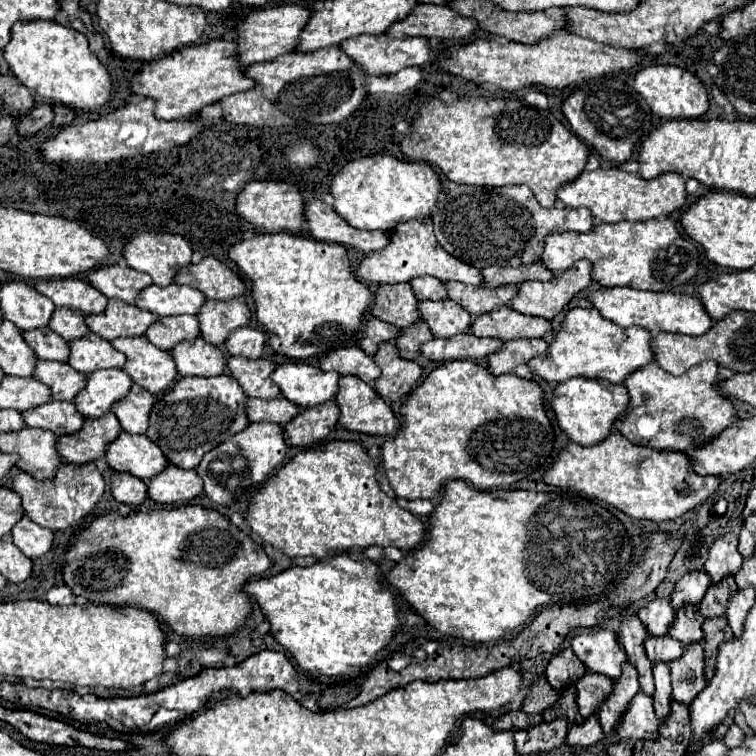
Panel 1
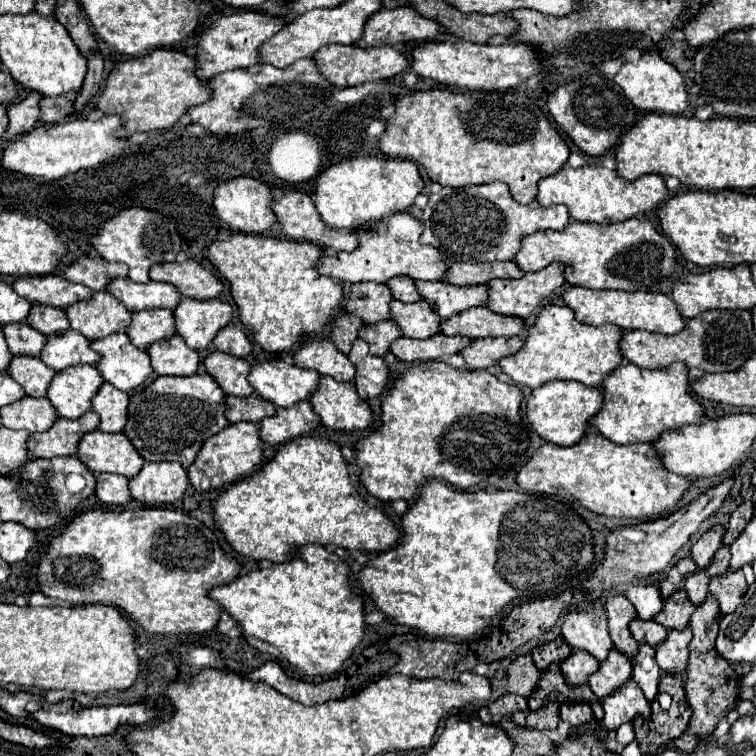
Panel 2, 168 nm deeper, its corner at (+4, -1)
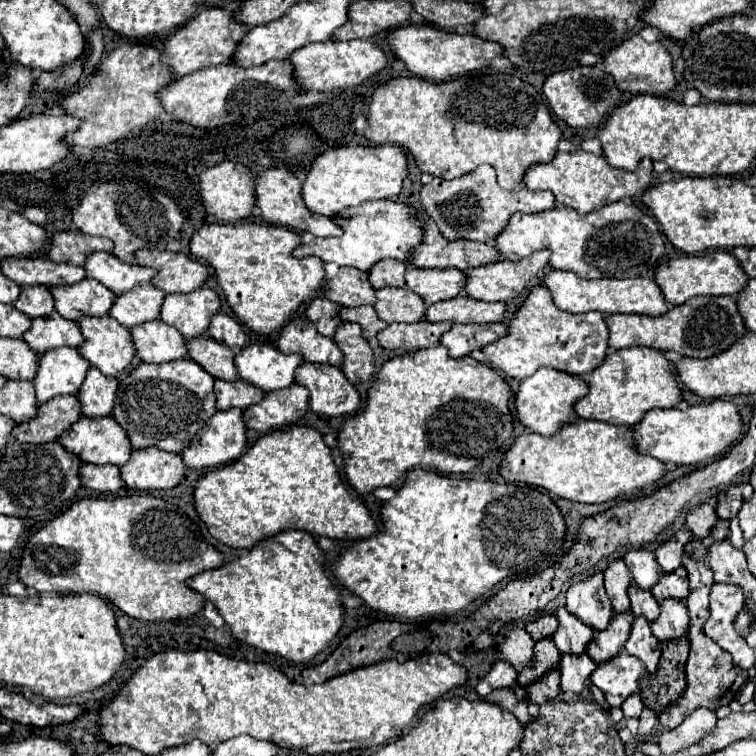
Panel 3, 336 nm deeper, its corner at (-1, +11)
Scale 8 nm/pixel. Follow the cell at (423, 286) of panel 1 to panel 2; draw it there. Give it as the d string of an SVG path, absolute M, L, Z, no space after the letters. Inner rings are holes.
M395 276L393 280L387 282L387 286L391 288L391 296L395 300L401 300L401 302L417 302L417 300L421 300L421 296L415 290L415 282L411 278L407 278L407 276Z

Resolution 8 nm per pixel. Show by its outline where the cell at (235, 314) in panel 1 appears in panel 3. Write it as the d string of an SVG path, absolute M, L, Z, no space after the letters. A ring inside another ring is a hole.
M200 288L190 294L168 294L162 306L162 322L178 328L186 340L204 336L210 318L220 312L220 296L210 288Z

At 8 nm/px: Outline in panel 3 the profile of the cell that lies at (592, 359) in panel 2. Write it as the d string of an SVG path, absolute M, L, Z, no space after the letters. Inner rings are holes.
M536 286L530 290L522 308L514 314L508 324L510 332L502 340L482 348L486 352L490 366L500 368L506 376L522 380L532 376L538 368L550 366L568 374L586 376L596 370L608 350L608 326L606 318L600 312L570 314L560 310L546 286Z

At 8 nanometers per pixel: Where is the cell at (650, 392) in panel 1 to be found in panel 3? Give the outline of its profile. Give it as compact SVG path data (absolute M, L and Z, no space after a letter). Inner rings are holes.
M624 348L614 350L606 360L586 376L590 392L586 398L578 400L576 414L586 420L600 420L610 424L634 426L646 412L654 408L674 408L684 402L682 388L676 382L674 364L666 358L664 352L656 348Z

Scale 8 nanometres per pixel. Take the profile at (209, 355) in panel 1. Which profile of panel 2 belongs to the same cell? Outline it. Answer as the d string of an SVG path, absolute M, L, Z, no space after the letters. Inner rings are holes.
M169 336L157 340L145 350L151 358L151 368L155 374L165 376L191 376L199 370L201 358L195 350L185 346L181 336Z

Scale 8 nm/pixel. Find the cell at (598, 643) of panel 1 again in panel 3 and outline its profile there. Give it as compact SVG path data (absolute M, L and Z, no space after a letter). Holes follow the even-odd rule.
M594 574L566 592L566 610L594 630L606 630L612 620L612 604L604 590L602 574Z

